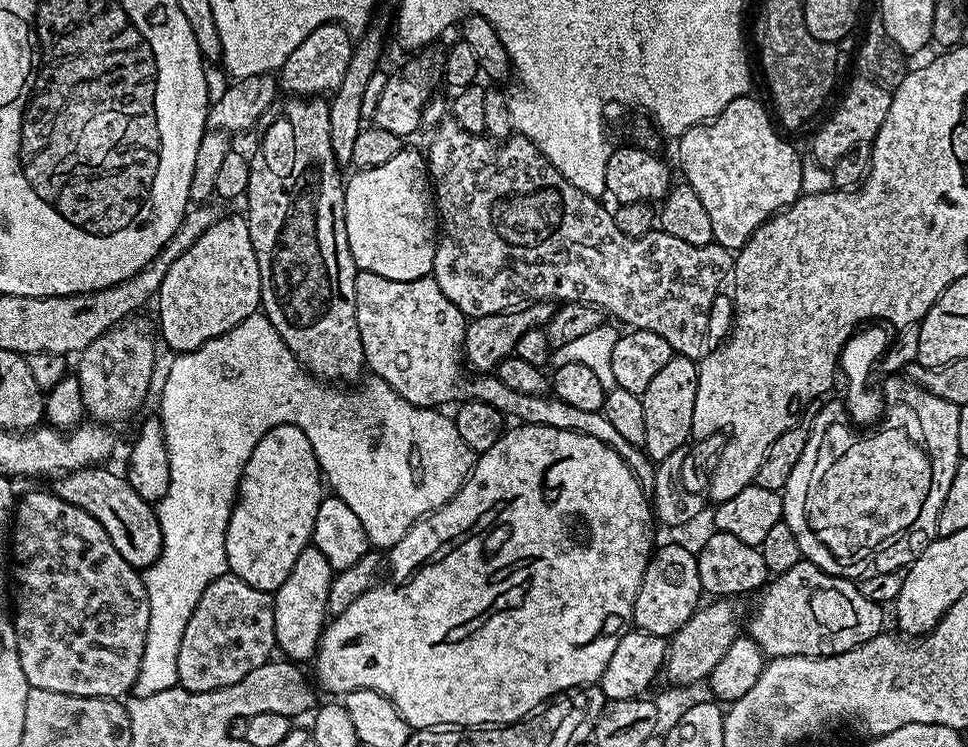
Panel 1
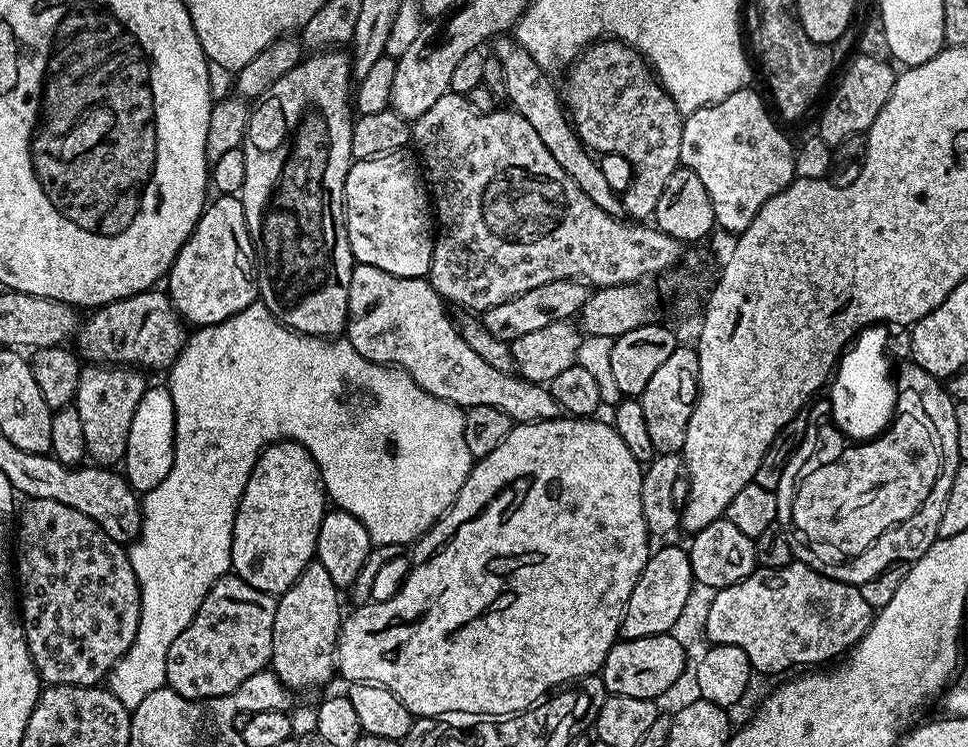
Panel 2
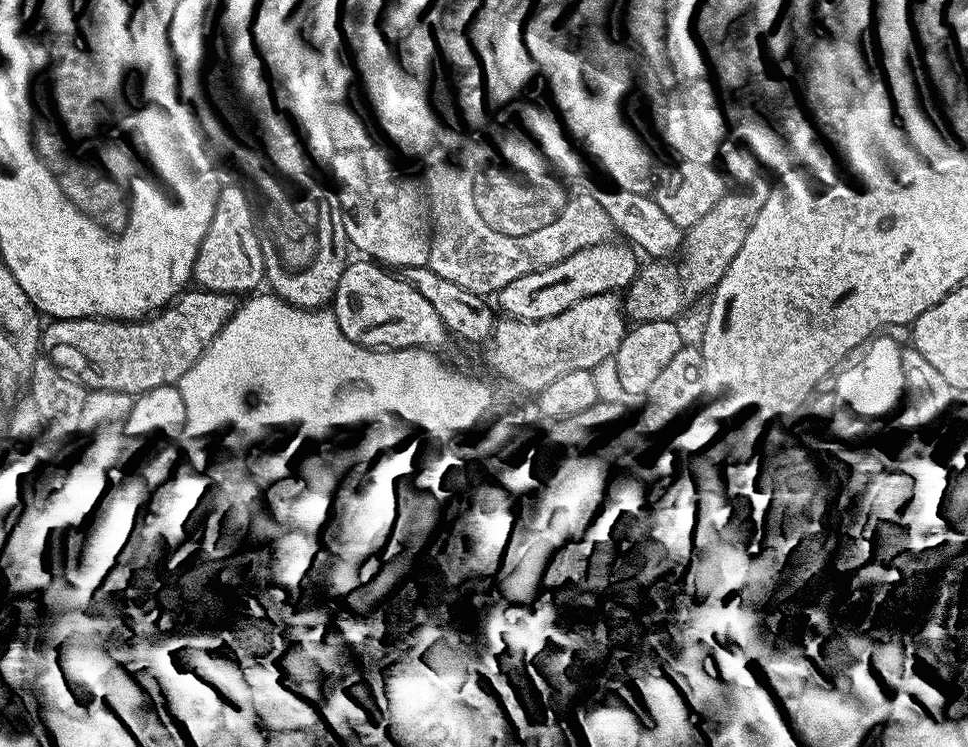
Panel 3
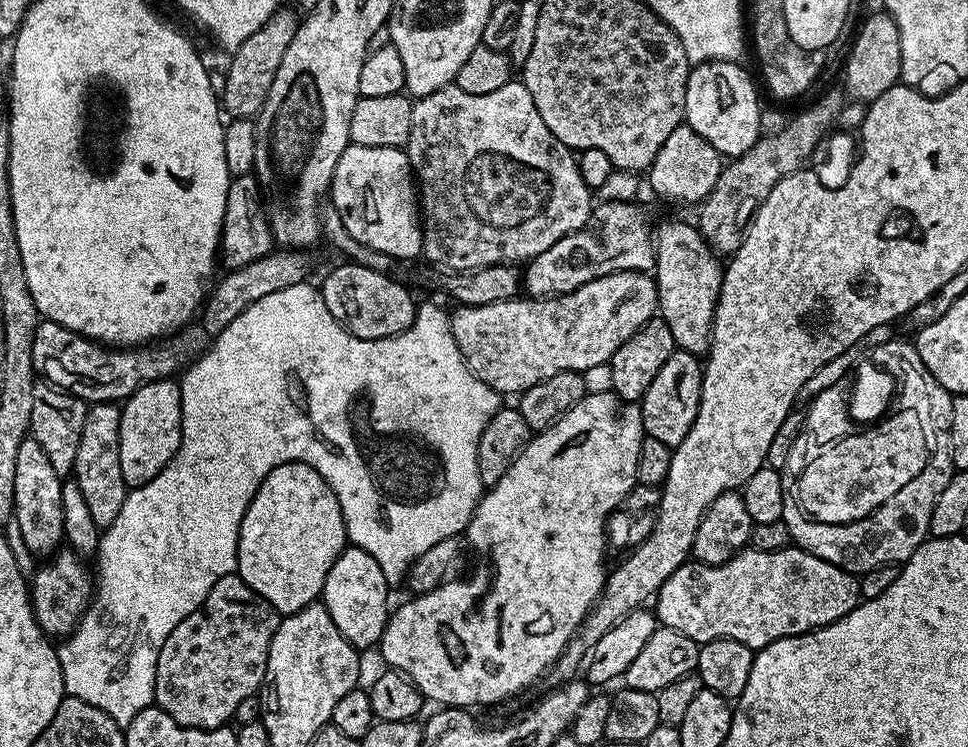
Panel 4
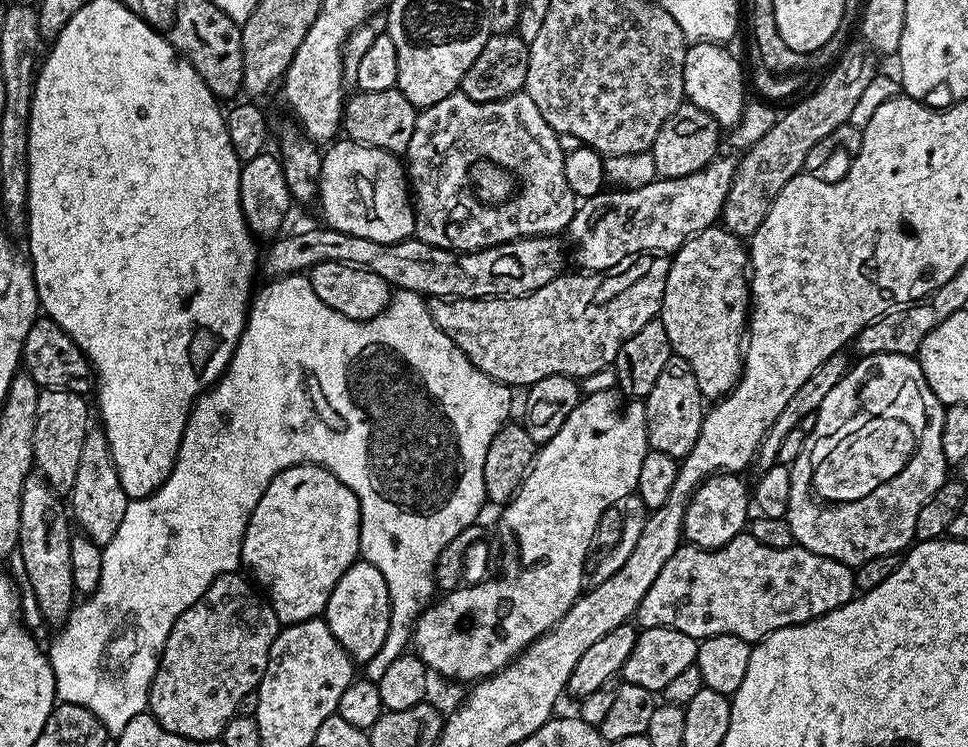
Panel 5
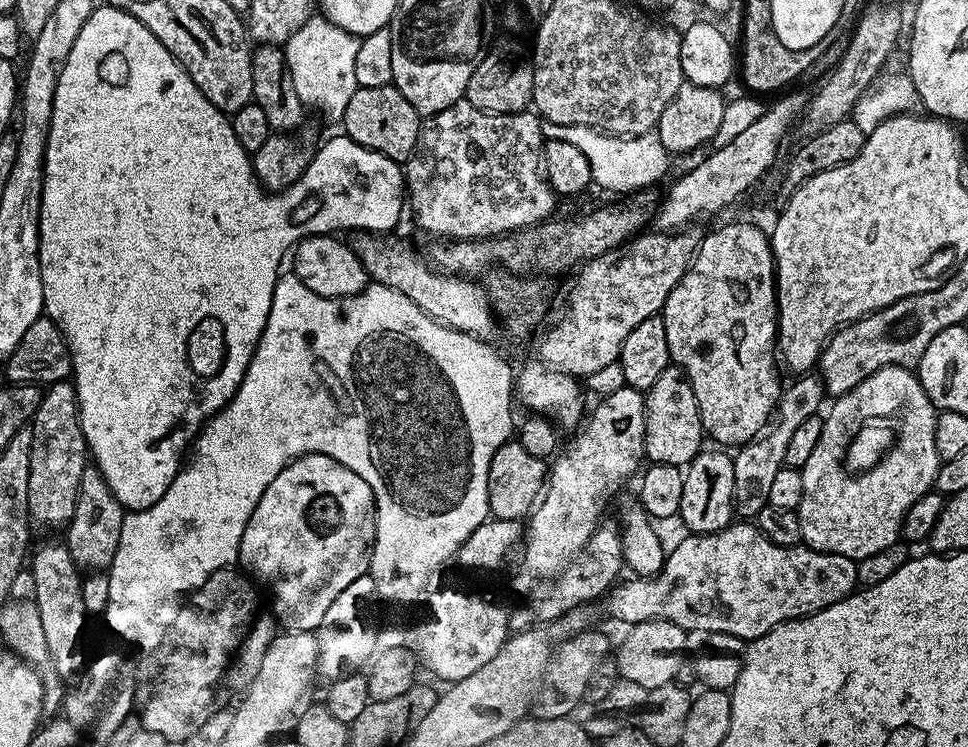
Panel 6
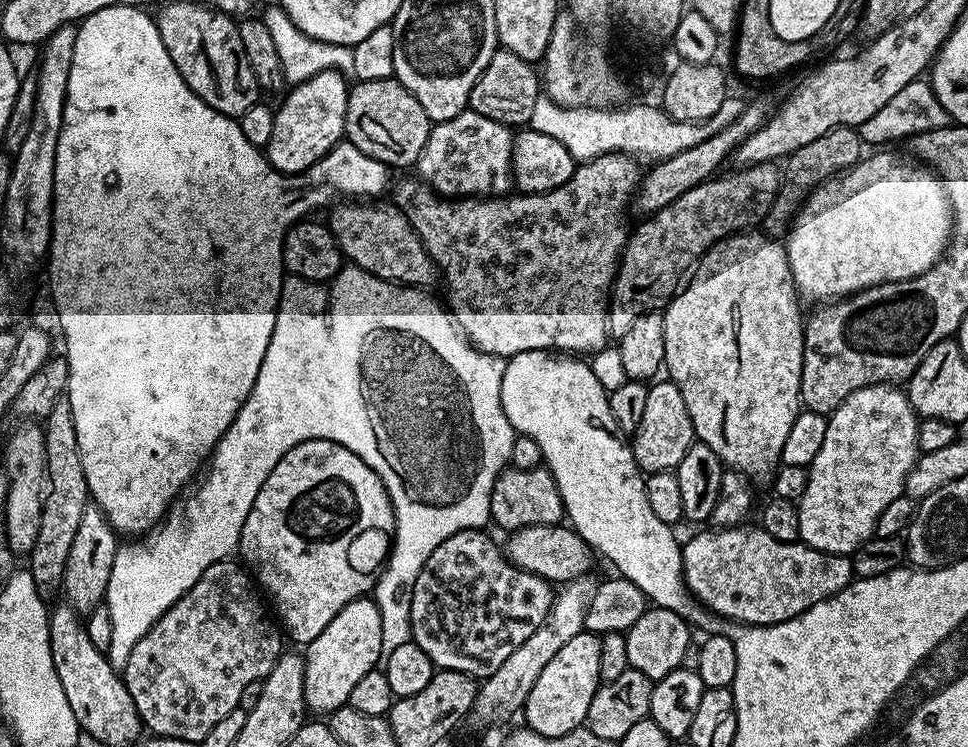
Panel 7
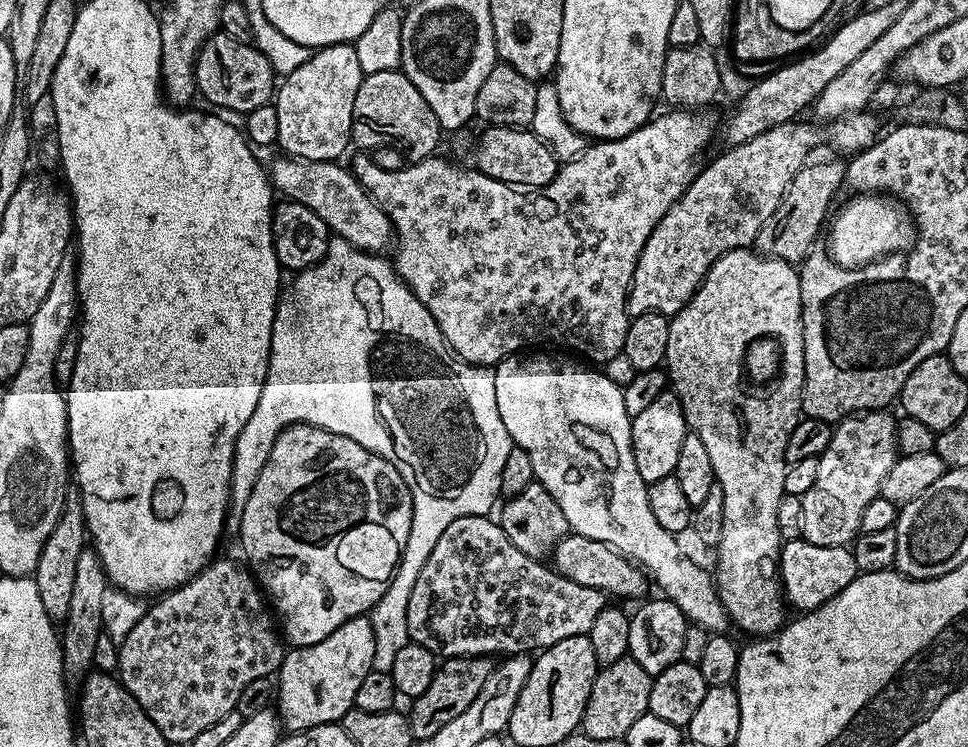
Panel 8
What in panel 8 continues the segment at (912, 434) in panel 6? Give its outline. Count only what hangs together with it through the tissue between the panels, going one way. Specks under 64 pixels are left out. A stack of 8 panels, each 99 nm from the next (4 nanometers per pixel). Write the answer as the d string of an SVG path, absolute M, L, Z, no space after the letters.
M873 410L870 412L862 412L853 414L837 423L832 430L830 438L830 446L826 446L826 450L819 456L820 465L818 466L818 478L814 478L814 486L810 486L810 490L806 490L806 494L802 498L802 536L803 539L809 540L812 544L818 546L838 546L839 548L851 545L860 532L860 523L862 522L862 510L866 510L866 506L870 506L870 502L874 502L874 498L880 495L880 487L884 481L884 476L890 474L890 470L894 466L894 462L898 459L898 449L896 447L896 426L897 421L892 420L891 411Z

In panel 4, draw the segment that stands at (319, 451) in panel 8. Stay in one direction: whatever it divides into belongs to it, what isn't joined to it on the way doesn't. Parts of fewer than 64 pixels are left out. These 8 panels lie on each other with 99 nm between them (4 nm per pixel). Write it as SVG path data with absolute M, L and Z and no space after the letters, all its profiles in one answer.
M283 464L266 474L262 486L255 492L243 515L236 551L236 574L256 593L266 598L266 602L270 602L270 606L281 617L289 616L321 599L326 574L330 574L334 562L348 543L340 503L322 474L318 474L318 470L309 464Z

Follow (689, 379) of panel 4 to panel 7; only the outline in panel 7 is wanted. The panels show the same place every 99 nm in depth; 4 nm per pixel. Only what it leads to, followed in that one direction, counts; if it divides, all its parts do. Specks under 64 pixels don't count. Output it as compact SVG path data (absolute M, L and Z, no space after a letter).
M667 378L657 379L649 387L646 406L642 409L642 422L638 422L630 440L632 457L636 459L637 466L644 474L673 471L680 465L682 458L686 458L686 450L690 450L693 443L690 414L686 410L686 402L682 402L682 394L678 394L678 386L674 386Z

